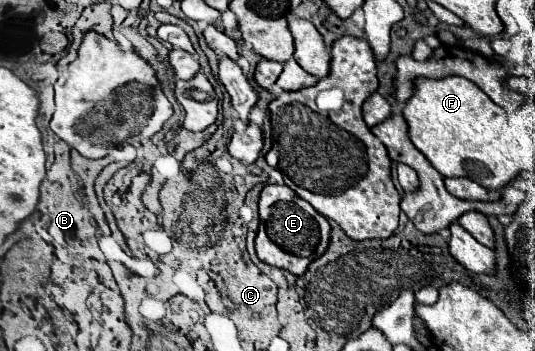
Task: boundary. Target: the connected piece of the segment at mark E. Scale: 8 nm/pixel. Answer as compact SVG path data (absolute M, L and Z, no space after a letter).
M265 185L259 197L259 229L255 237L257 257L271 265L301 277L309 263L321 257L331 243L331 225L307 201L303 201L287 185Z

